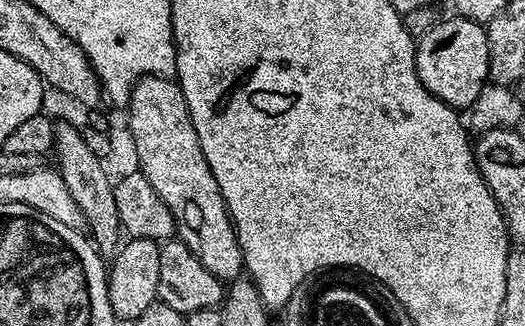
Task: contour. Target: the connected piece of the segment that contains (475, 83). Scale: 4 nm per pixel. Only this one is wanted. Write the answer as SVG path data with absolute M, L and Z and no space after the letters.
M463 18L455 19L441 19L440 23L434 26L434 30L430 30L430 34L419 37L416 45L416 69L418 78L430 94L434 94L451 108L468 110L471 109L484 85L488 83L488 33L485 25L475 24L472 20Z

